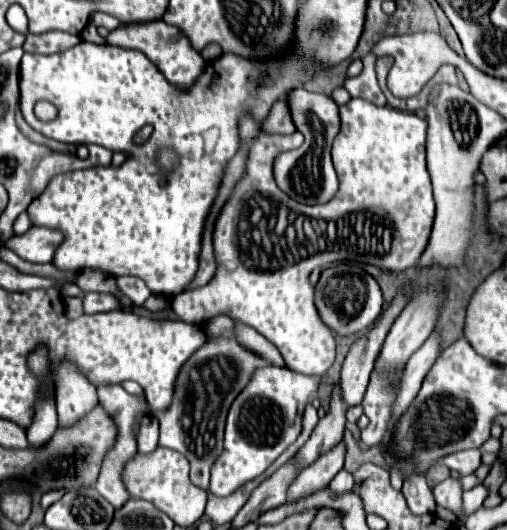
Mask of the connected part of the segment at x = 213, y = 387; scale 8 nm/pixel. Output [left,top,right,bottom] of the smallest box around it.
[159,316,271,490]

